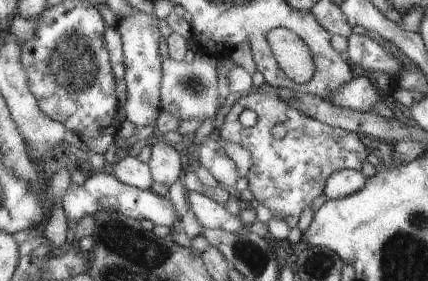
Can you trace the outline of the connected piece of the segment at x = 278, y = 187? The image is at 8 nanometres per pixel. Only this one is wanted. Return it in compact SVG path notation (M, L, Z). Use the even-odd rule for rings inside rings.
M260 89L244 93L240 99L232 105L230 113L226 115L224 124L219 128L221 137L227 142L240 144L250 152L249 168L245 172L248 177L248 188L254 195L258 204L263 204L272 212L272 216L284 221L290 229L296 228L300 213L310 206L314 197L318 197L325 191L327 181L341 170L361 171L366 163L366 147L360 141L355 132L325 125L315 118L307 117L299 110L288 106L278 97L276 90ZM243 110L254 111L258 116L258 123L254 127L246 128L239 122L239 116Z

